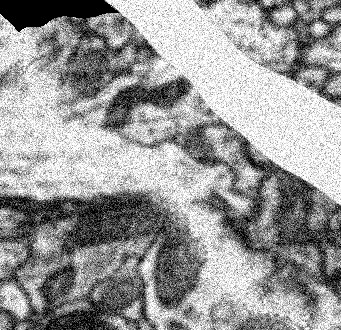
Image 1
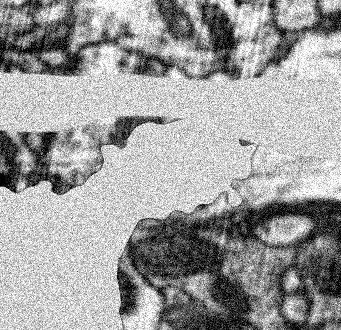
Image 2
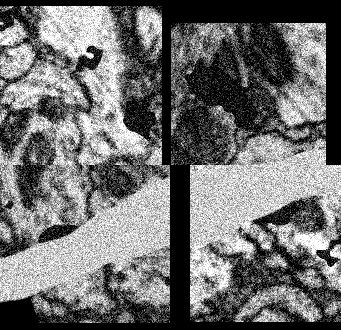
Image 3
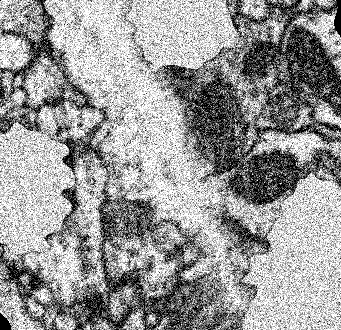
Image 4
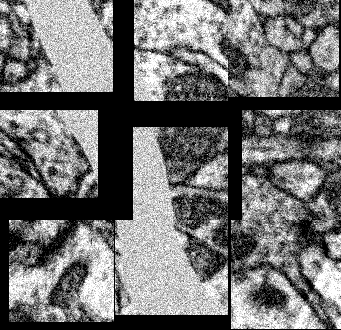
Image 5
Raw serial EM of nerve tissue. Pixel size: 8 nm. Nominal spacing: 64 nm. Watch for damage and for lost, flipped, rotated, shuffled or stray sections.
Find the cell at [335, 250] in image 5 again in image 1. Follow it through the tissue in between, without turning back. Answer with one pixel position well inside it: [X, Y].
[9, 298]

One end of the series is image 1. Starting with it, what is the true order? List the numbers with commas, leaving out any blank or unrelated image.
1, 4, 2, 3, 5

